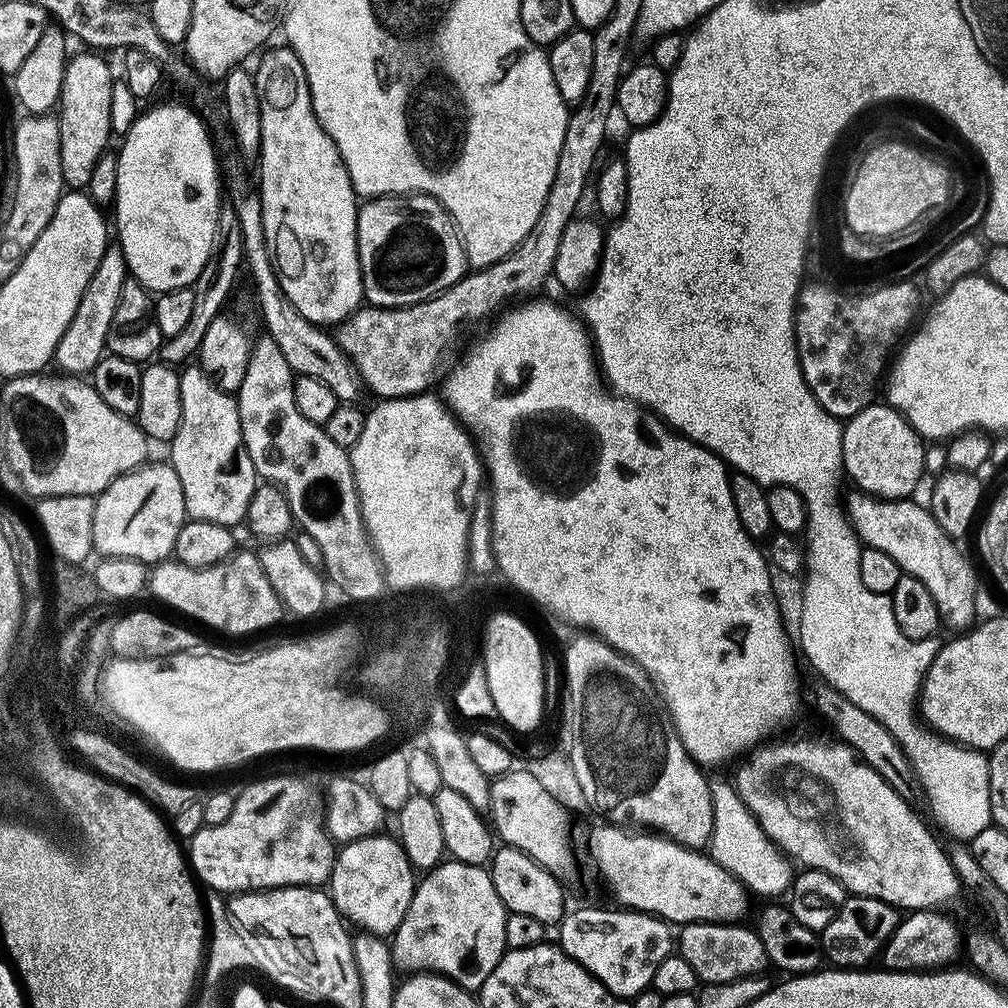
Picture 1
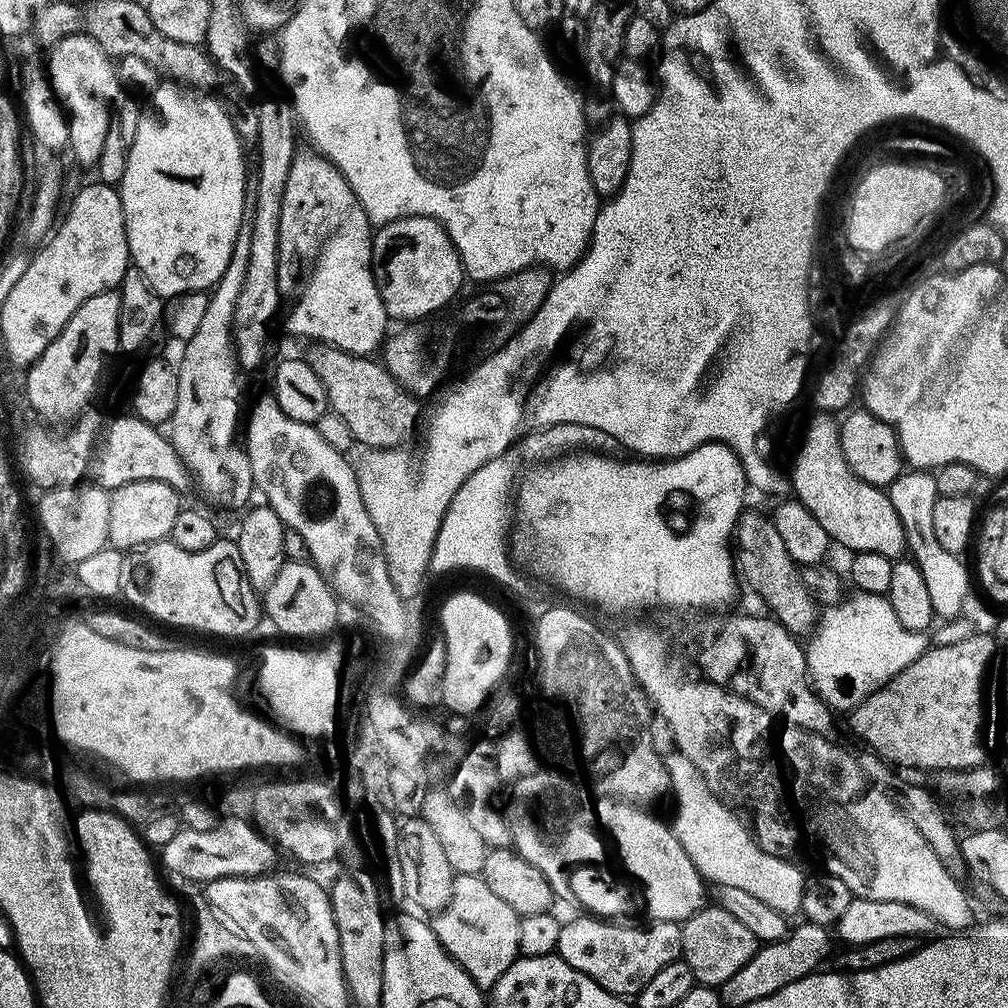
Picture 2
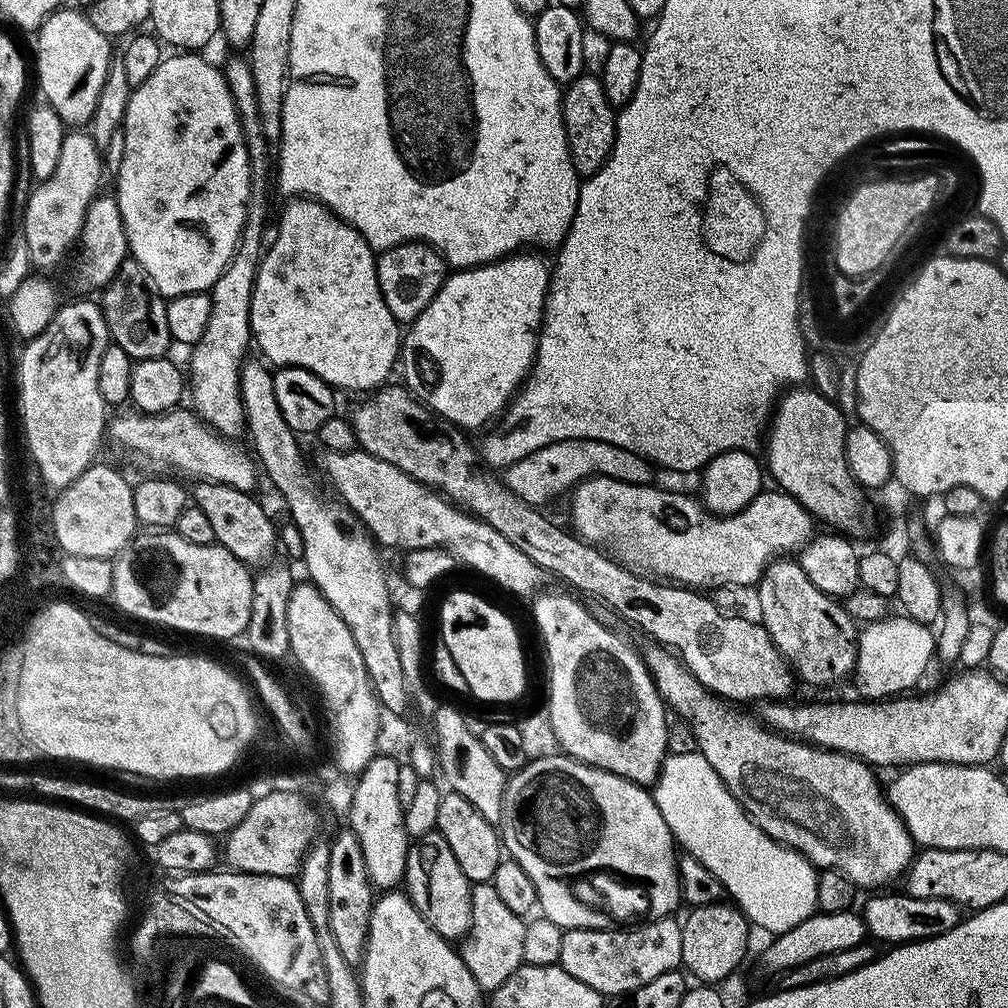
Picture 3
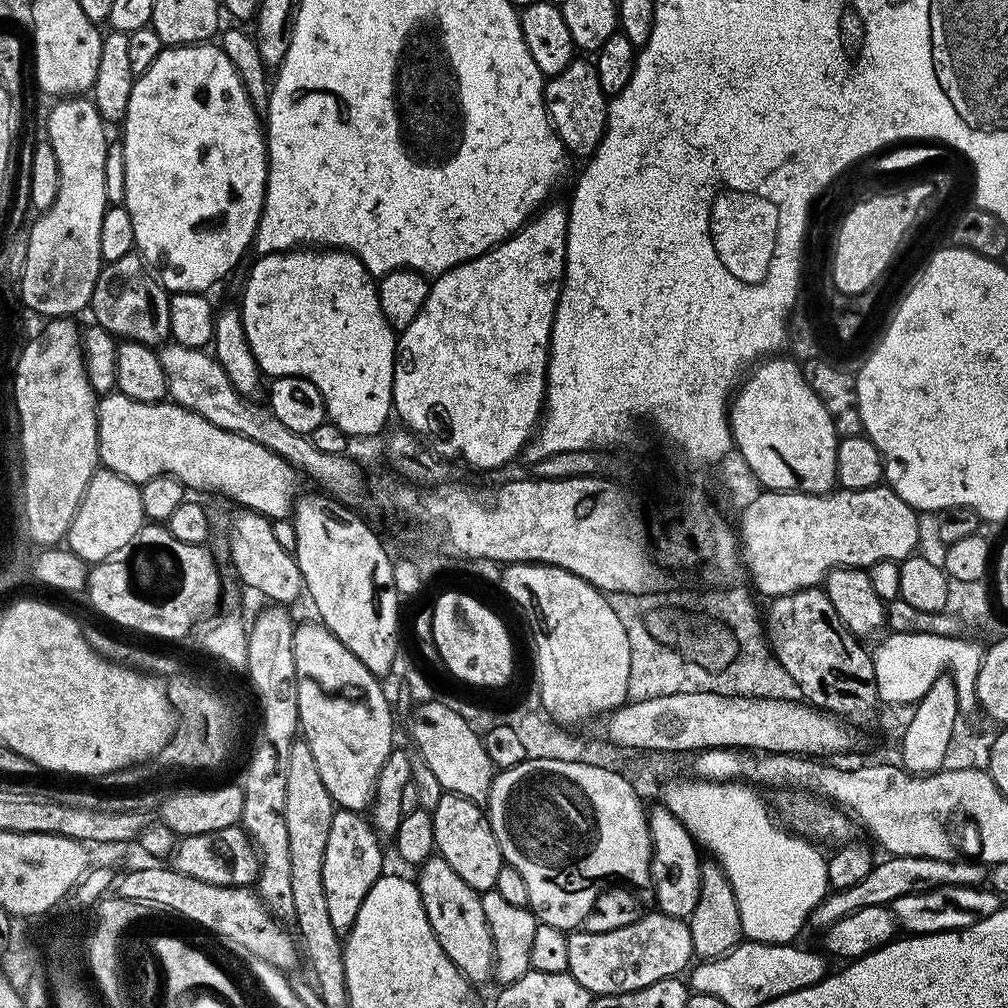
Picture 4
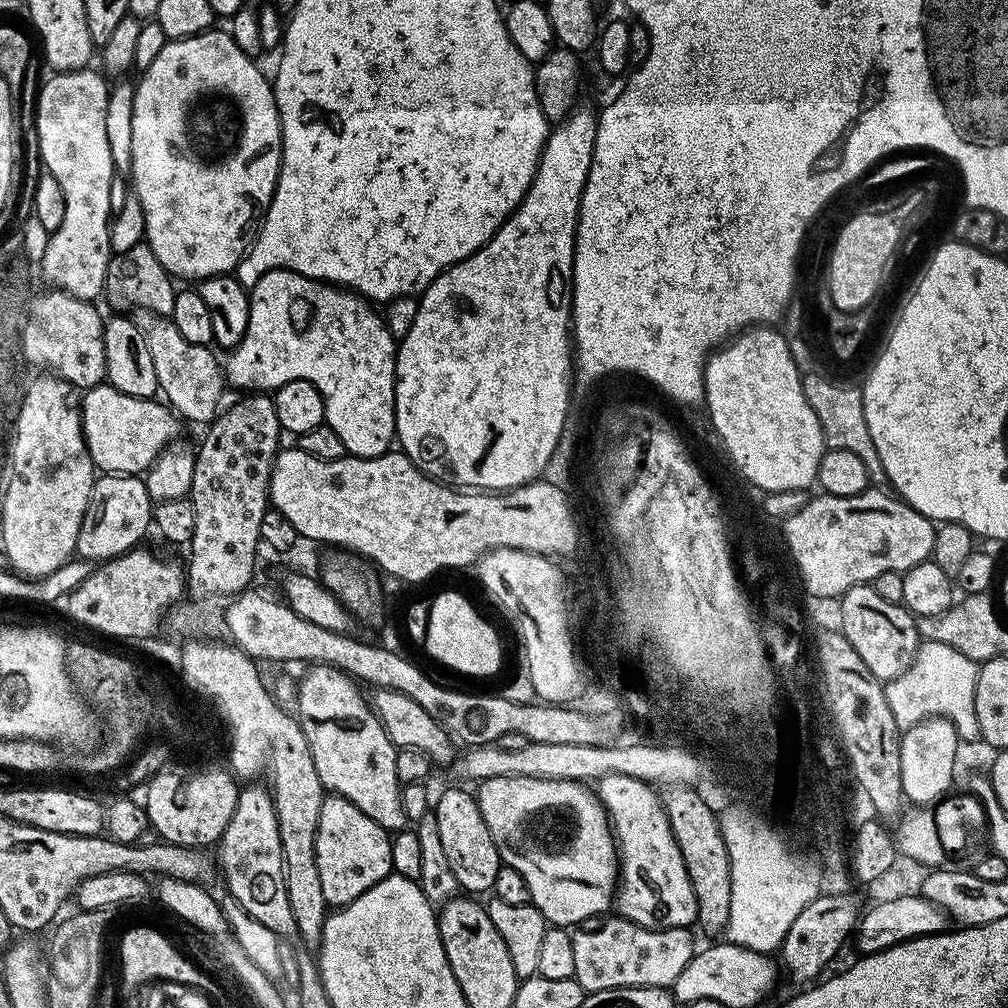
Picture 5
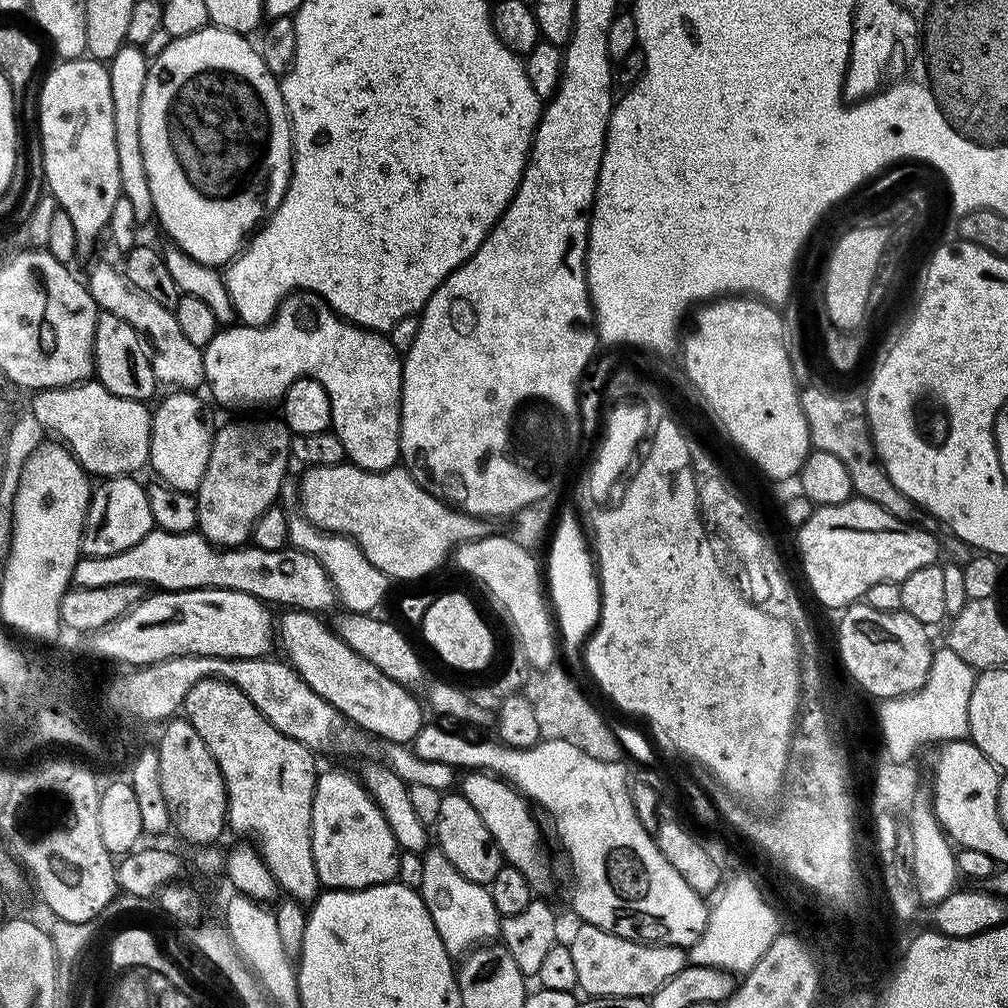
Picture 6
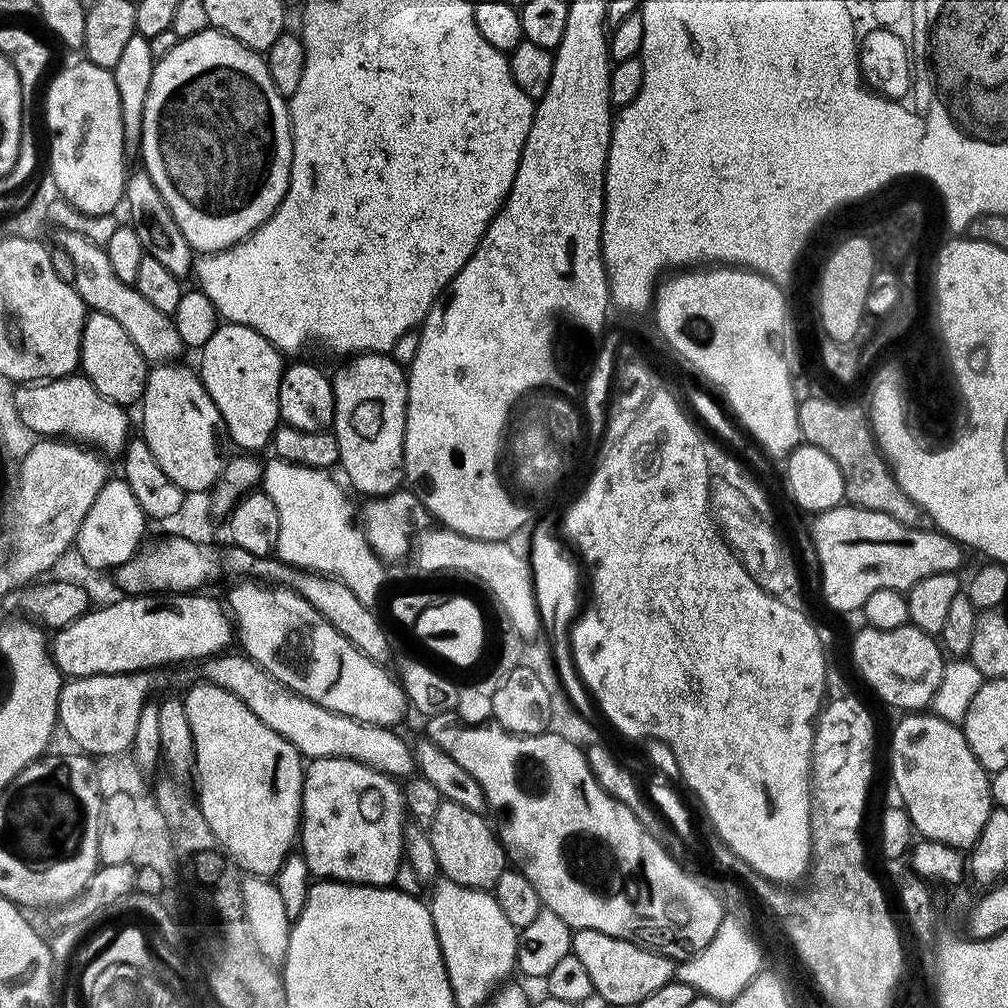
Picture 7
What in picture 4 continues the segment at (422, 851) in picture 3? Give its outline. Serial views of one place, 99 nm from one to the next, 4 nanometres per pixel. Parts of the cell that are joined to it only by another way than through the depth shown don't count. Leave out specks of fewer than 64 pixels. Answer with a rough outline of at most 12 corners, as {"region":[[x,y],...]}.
{"region":[[433,854],[415,877],[426,918],[473,985],[496,943],[481,893]]}

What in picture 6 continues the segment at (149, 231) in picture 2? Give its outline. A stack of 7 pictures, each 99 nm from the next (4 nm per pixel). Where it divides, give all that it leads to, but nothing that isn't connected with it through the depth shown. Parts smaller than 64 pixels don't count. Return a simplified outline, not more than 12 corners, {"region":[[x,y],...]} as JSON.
{"region":[[247,35],[172,38],[142,90],[155,219],[213,266],[292,177]]}

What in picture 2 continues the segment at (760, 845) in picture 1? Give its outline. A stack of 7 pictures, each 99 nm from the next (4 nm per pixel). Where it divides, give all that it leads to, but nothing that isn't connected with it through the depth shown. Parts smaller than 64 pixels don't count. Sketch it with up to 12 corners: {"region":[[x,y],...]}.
{"region":[[698,777],[672,829],[703,878],[799,911],[806,878]]}

